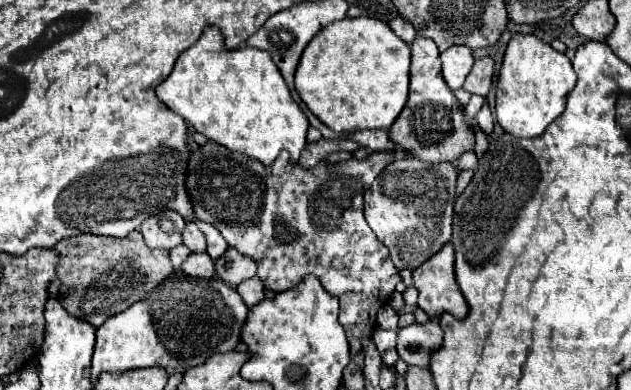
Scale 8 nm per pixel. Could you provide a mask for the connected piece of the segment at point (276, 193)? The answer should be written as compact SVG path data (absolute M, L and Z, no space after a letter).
M209 141L191 151L187 173L187 187L201 221L215 225L227 239L229 247L251 257L257 263L257 277L271 293L283 293L299 285L307 275L315 275L321 285L339 299L339 323L351 341L371 337L377 329L377 313L389 301L395 285L399 283L399 269L393 265L387 247L375 237L373 229L363 217L363 193L371 181L393 161L393 153L371 153L367 159L349 159L343 163L319 163L313 169L291 165L287 153L281 153L273 165L259 165L259 161L223 149Z

